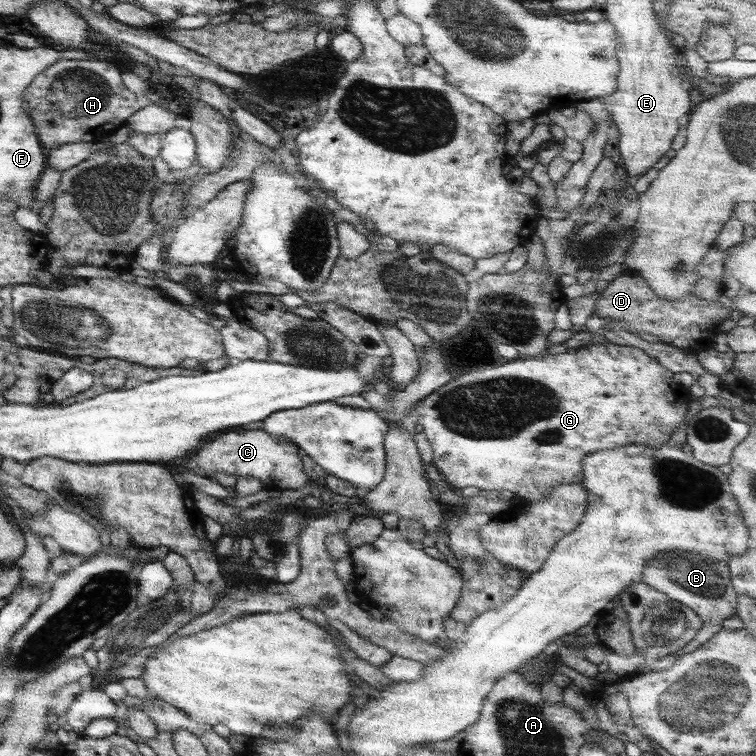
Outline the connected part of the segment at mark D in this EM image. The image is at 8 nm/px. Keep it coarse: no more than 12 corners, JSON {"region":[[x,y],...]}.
{"region":[[636,273],[603,285],[597,316],[698,354],[730,307],[656,296]]}

